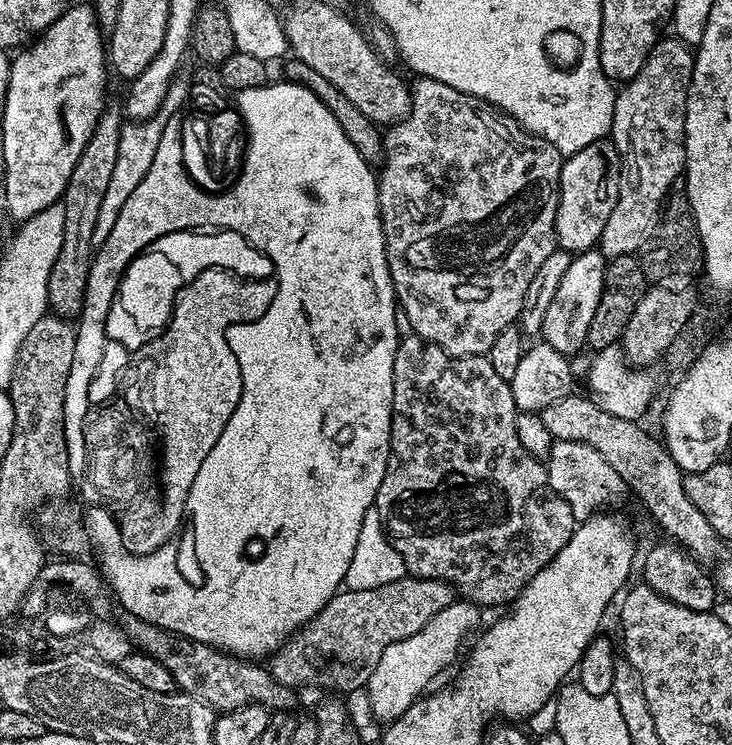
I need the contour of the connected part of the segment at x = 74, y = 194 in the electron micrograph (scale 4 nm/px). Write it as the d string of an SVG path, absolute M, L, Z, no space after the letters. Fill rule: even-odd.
M105 107L98 118L98 126L94 126L94 134L90 142L86 142L86 150L82 150L82 158L78 158L78 166L74 166L74 174L70 174L70 182L66 182L66 190L62 197L66 214L62 225L62 250L58 250L58 258L54 258L54 270L50 270L48 283L49 309L60 317L79 317L84 305L86 278L90 274L94 255L92 235L94 226L98 226L98 209L102 206L102 198L106 195L110 178L114 174L121 127L121 109Z

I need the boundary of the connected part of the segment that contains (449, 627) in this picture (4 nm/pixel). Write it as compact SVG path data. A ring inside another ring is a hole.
M463 599L446 606L418 634L410 634L410 638L402 638L402 642L394 642L394 646L386 646L382 658L378 658L378 666L374 666L374 674L370 674L366 685L370 698L370 710L374 710L374 718L381 722L398 719L415 700L421 699L429 691L428 683L443 668L448 668L456 660L464 639L477 631L476 623L480 620L481 609L477 605Z

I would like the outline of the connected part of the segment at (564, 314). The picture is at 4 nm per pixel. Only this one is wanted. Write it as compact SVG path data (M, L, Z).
M593 250L579 253L570 262L570 268L562 276L558 292L554 294L554 302L546 310L546 318L542 331L543 343L554 346L554 350L565 354L573 354L581 347L585 347L590 330L590 318L598 310L598 302L602 298L604 289L604 265L606 257Z

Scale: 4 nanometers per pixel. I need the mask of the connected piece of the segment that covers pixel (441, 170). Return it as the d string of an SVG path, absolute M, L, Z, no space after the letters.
M429 76L413 79L410 84L412 105L410 114L404 120L391 125L383 133L384 163L378 172L380 190L380 221L384 227L384 249L388 255L388 269L392 275L392 285L396 291L399 311L408 319L415 335L425 342L437 344L451 356L483 356L494 346L494 338L506 330L506 326L516 324L526 290L542 262L558 248L556 242L556 215L560 205L560 166L562 157L553 144L521 126L512 117L504 115L485 100L462 94L446 82L438 82Z

